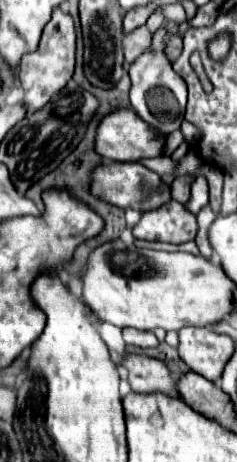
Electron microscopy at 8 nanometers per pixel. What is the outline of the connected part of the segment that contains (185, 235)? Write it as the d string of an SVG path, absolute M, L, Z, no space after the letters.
M170 200L152 212L144 212L132 232L138 240L182 244L194 240L196 230L196 220L192 220L188 212L184 212L184 206L180 202Z

